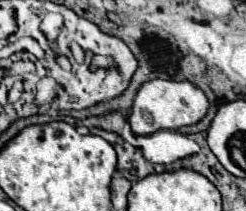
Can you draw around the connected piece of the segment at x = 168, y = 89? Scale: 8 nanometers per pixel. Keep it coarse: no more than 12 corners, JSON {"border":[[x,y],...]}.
{"border":[[150,80],[128,118],[136,134],[200,122],[208,100],[190,82]]}

